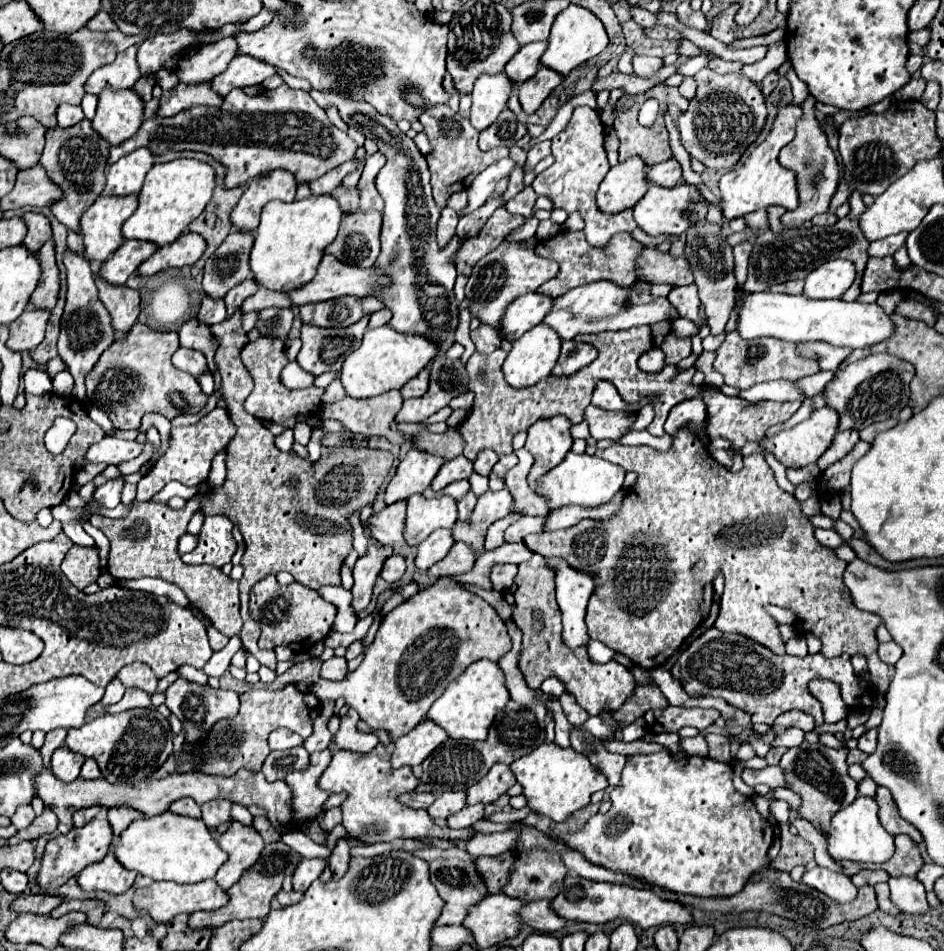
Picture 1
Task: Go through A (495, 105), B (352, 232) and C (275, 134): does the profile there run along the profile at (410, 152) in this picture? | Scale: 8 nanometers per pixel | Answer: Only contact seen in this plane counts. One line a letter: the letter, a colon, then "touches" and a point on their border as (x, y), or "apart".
A: apart
B: touches (379, 238)
C: touches (315, 101)

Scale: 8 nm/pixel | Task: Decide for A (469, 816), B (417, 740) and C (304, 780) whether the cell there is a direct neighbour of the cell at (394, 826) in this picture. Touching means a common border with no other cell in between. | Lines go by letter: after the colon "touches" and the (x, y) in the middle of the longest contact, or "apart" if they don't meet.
A: touches (458, 829)
B: touches (396, 768)
C: touches (321, 775)

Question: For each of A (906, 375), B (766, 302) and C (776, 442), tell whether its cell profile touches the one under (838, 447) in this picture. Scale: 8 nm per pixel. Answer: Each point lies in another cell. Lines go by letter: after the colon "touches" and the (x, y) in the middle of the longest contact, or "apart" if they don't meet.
A: touches (847, 429)
B: apart
C: touches (827, 448)

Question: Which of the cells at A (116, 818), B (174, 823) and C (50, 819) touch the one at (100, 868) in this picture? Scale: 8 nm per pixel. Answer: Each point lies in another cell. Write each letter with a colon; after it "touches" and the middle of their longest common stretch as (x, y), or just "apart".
A: apart
B: touches (123, 866)
C: apart

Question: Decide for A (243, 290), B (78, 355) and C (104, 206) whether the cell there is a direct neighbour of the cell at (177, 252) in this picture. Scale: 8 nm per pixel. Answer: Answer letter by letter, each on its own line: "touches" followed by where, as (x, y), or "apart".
A: apart
B: apart
C: apart

